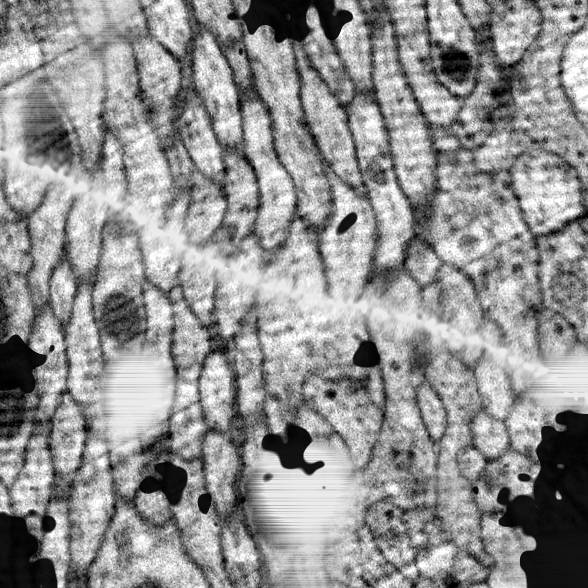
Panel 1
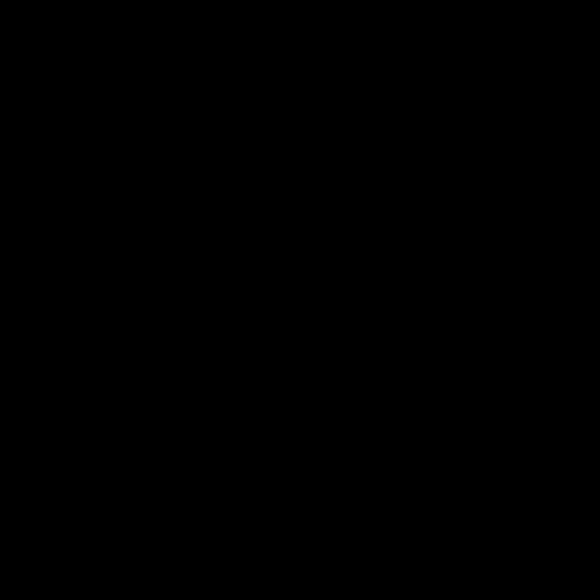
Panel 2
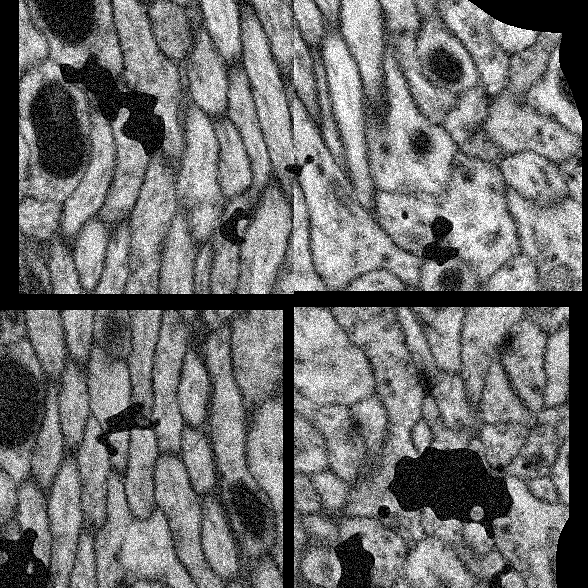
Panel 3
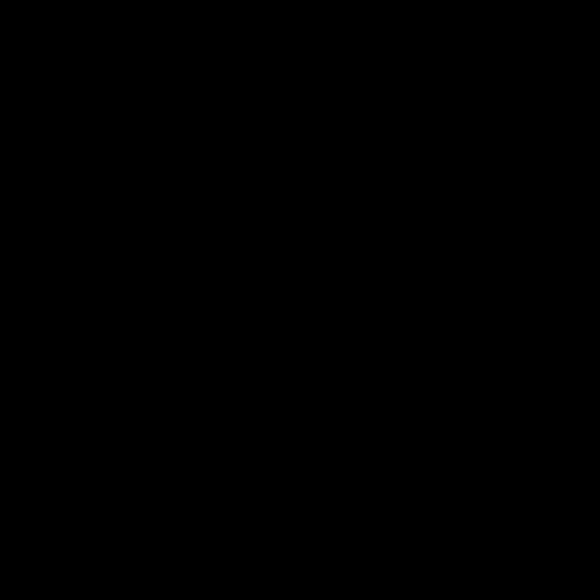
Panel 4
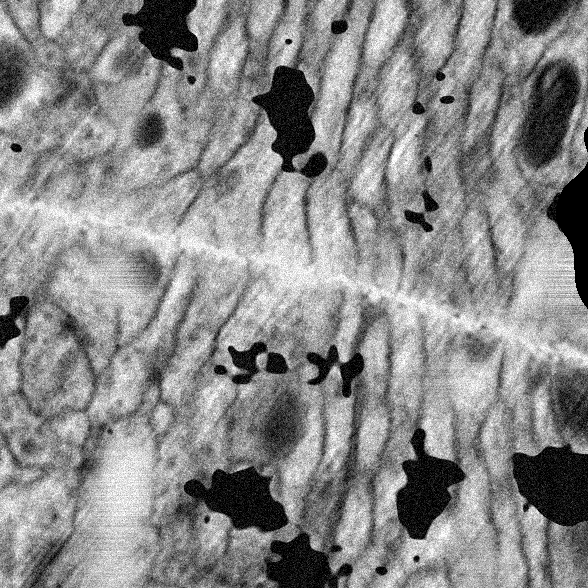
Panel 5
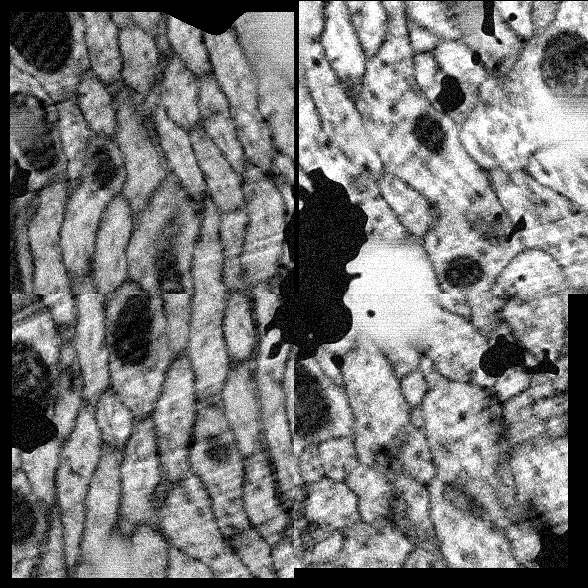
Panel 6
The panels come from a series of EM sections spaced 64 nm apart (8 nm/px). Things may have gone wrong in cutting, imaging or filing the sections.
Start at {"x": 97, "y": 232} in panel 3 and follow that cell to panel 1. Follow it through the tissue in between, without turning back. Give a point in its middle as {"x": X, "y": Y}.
{"x": 61, "y": 290}

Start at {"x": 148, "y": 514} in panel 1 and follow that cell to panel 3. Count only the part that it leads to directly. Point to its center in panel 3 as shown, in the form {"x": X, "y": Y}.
{"x": 142, "y": 451}

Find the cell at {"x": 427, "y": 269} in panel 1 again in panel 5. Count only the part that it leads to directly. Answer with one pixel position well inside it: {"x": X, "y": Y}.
{"x": 228, "y": 214}

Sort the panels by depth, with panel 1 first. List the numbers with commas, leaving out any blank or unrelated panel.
1, 3, 5, 6

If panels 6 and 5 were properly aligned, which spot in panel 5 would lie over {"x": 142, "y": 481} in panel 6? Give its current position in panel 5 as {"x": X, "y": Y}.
{"x": 469, "y": 491}

